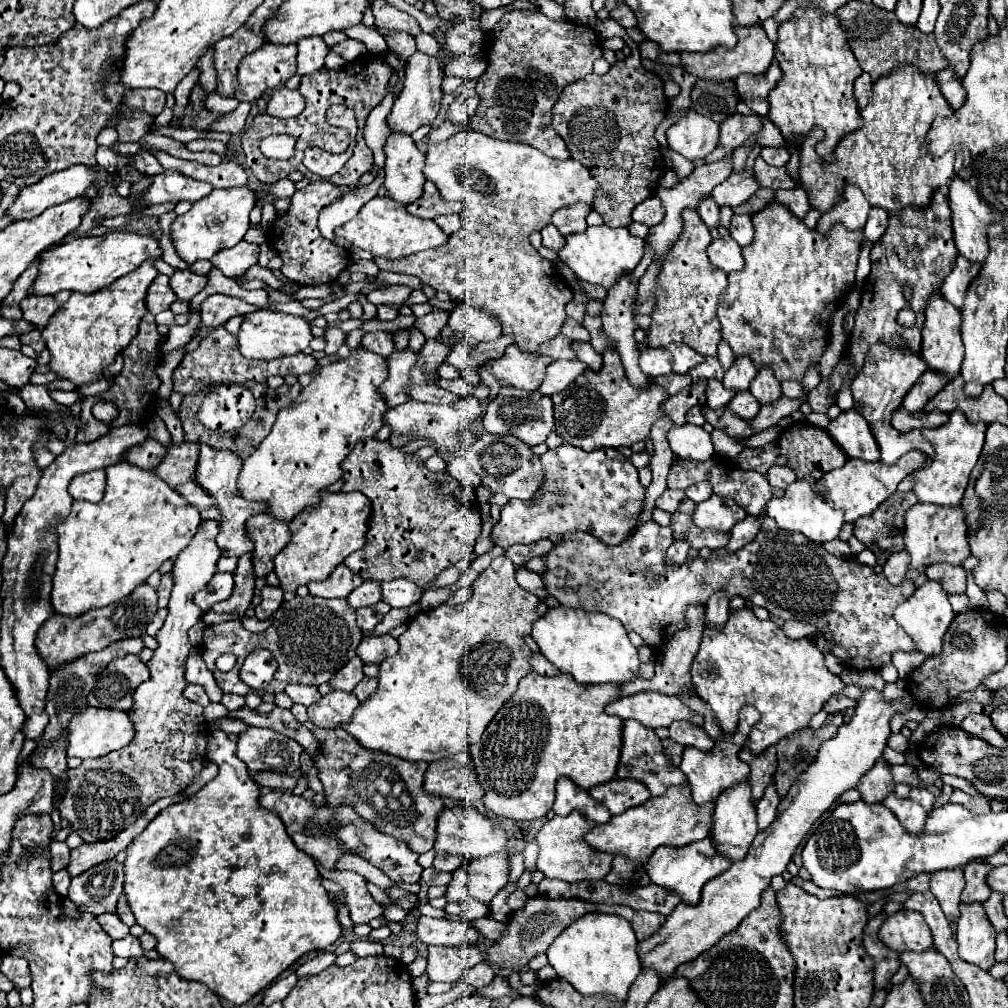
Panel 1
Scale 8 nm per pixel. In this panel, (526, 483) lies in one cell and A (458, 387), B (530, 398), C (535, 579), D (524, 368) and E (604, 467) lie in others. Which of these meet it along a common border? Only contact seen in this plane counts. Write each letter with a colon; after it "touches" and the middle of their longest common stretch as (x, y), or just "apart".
A: apart
B: touches (511, 434)
C: apart
D: apart
E: touches (539, 487)

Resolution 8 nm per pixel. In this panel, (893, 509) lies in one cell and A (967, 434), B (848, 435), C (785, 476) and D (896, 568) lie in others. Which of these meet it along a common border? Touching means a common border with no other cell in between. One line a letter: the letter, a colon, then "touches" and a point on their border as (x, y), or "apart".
A: touches (915, 495)
B: apart
C: apart
D: touches (895, 552)

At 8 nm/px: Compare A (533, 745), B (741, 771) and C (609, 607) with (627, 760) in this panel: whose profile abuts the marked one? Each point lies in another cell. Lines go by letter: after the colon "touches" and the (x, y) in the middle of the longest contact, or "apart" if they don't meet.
A: touches (621, 748)
B: touches (683, 773)
C: apart

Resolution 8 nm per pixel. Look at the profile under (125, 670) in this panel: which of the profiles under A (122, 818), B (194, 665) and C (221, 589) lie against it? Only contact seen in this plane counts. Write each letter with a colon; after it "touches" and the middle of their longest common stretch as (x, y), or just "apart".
A: touches (139, 685)
B: apart
C: apart

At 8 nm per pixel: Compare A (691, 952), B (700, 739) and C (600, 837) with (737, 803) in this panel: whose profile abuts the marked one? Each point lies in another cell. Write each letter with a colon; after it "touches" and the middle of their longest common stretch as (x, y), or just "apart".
A: touches (747, 849)
B: apart
C: touches (711, 818)

